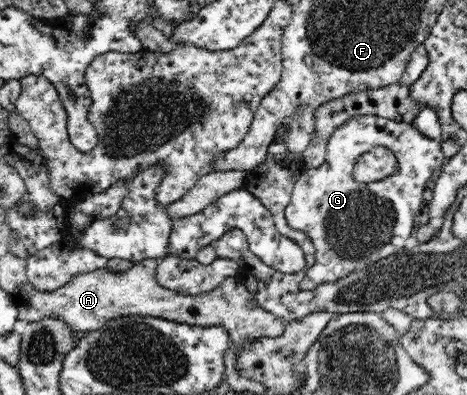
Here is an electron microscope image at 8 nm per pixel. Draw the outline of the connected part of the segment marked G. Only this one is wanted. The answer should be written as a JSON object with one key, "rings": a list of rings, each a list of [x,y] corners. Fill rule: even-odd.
{"rings":[[[357,115],[343,123],[341,127],[337,127],[329,138],[325,163],[313,169],[303,168],[284,211],[287,225],[307,234],[315,249],[315,263],[304,275],[300,285],[301,290],[315,291],[325,283],[337,283],[339,279],[349,277],[349,273],[365,271],[370,264],[403,251],[411,230],[413,233],[413,223],[415,223],[413,219],[424,203],[421,196],[425,191],[425,183],[433,177],[437,169],[444,166],[445,160],[438,140],[425,137],[410,123],[395,122],[379,115]],[[381,145],[393,152],[398,161],[396,170],[387,178],[377,182],[359,183],[352,174],[357,157]]]}

